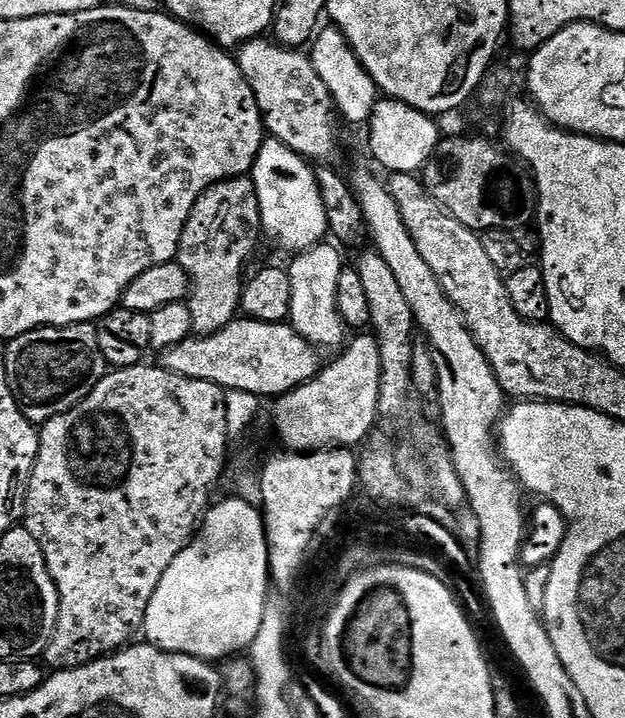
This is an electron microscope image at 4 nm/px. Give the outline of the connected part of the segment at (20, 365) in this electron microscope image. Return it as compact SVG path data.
M71 324L65 328L35 328L32 332L7 341L8 380L19 399L24 415L43 426L59 412L77 408L102 382L110 366L98 346L96 324Z

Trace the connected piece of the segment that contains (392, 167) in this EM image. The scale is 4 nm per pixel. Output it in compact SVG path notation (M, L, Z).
M382 98L377 101L368 123L368 142L373 158L389 173L419 173L435 155L442 139L437 121L427 113L414 110L400 100Z

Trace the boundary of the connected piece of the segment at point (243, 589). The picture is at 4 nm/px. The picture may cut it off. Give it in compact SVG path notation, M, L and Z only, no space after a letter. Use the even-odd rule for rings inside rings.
M239 498L213 503L202 517L202 531L170 562L170 570L162 574L150 606L146 606L142 629L147 643L164 652L186 654L209 662L235 657L251 649L262 626L264 607L270 597L268 575L268 543L264 533L264 517L257 505Z

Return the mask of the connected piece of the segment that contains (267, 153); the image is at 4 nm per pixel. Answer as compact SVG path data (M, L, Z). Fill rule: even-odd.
M265 142L260 147L250 178L258 194L260 223L263 231L289 254L299 254L315 247L329 235L326 210L313 165L303 156L279 142Z

